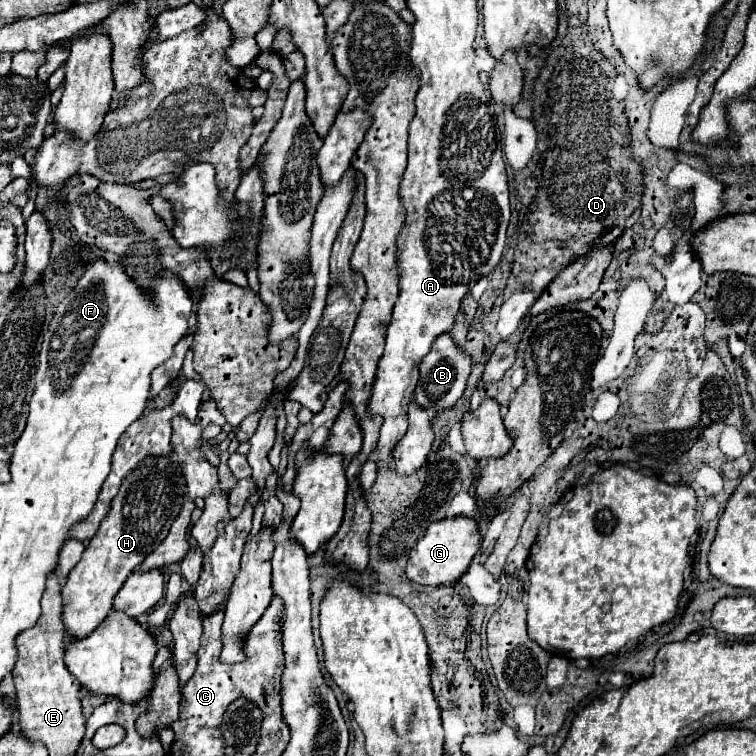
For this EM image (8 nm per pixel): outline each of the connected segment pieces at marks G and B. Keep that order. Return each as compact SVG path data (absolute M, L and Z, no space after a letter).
M455 516L455 518L445 518L445 520L437 520L429 524L425 536L411 550L411 556L405 568L407 578L417 584L427 584L427 586L441 586L441 584L457 582L467 572L469 564L479 552L481 540L483 538L473 518Z
M439 336L439 340L435 340L431 352L423 358L423 364L419 366L419 370L421 370L421 378L415 388L413 402L419 408L429 410L431 414L439 414L443 410L453 408L459 402L459 398L463 396L465 382L471 372L471 358L457 348L457 344L451 340L451 336Z

